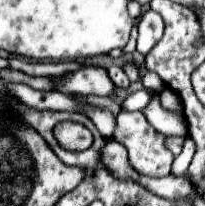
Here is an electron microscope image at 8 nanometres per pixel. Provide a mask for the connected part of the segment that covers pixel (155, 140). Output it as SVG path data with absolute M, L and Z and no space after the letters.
M121 112L117 118L117 128L115 128L115 140L121 142L127 152L129 152L129 164L143 176L169 176L171 174L171 164L175 156L171 150L167 150L165 140L167 136L159 134L151 124L147 124L147 118L143 112Z

